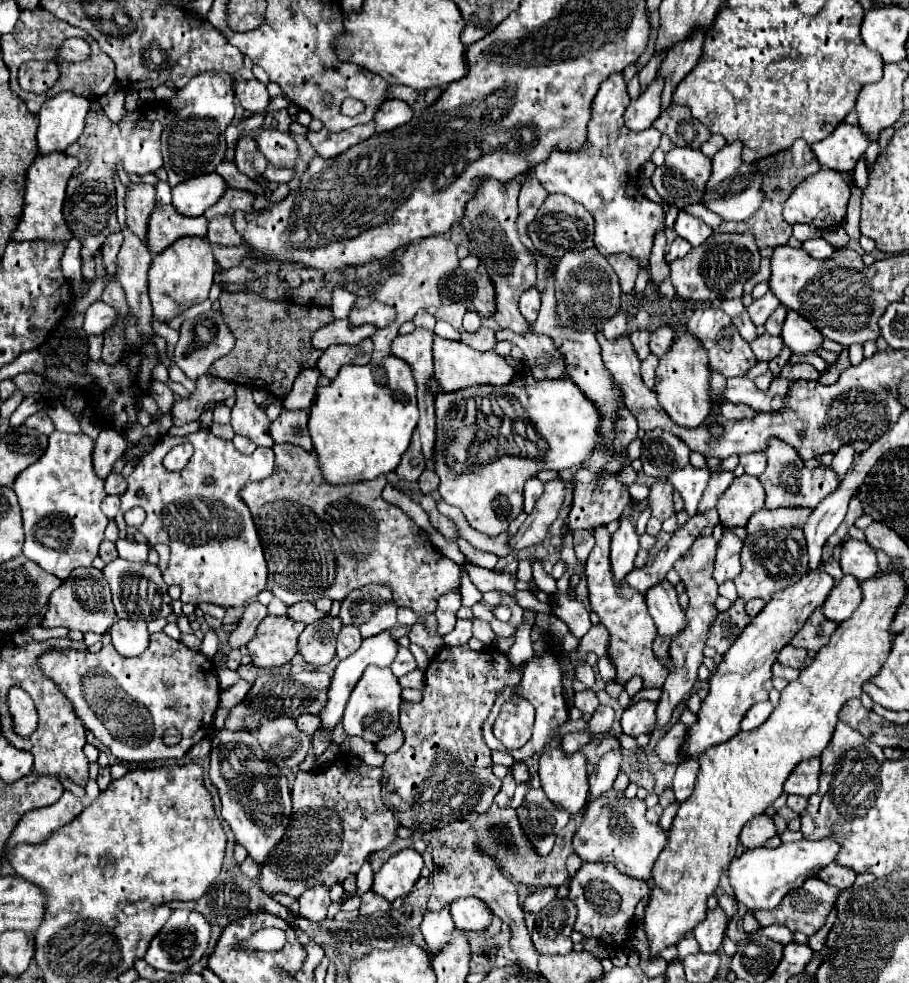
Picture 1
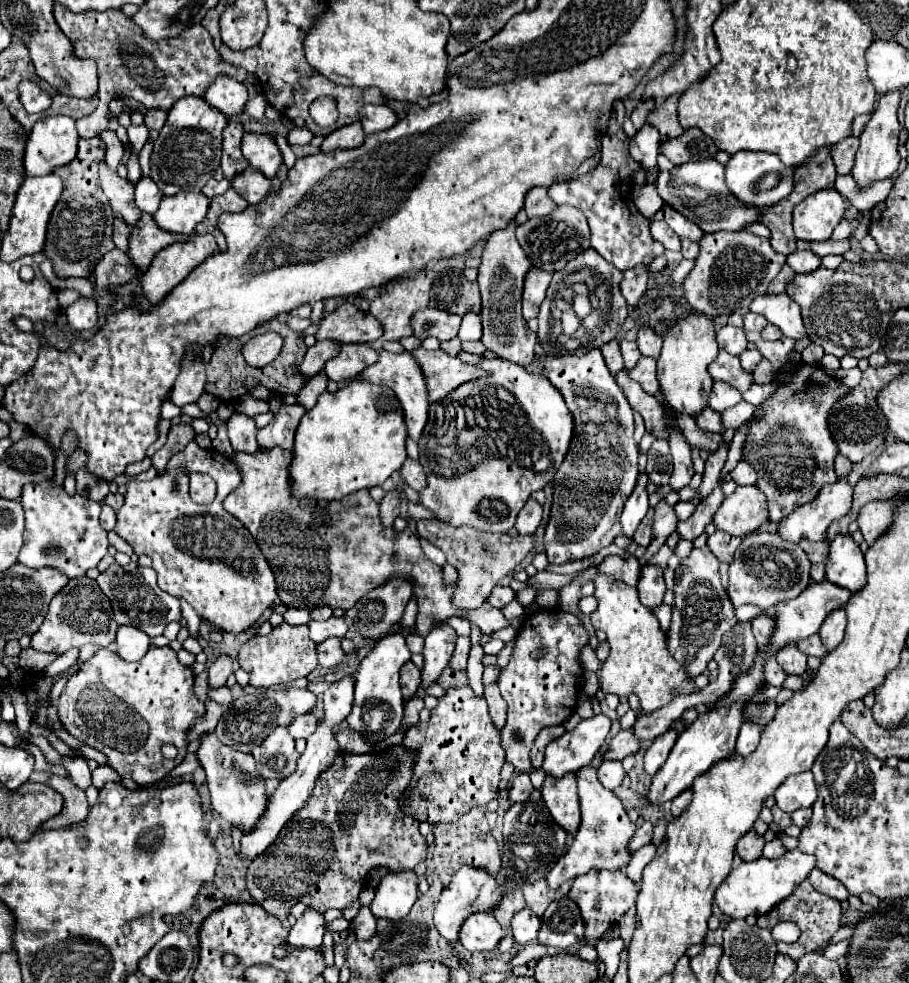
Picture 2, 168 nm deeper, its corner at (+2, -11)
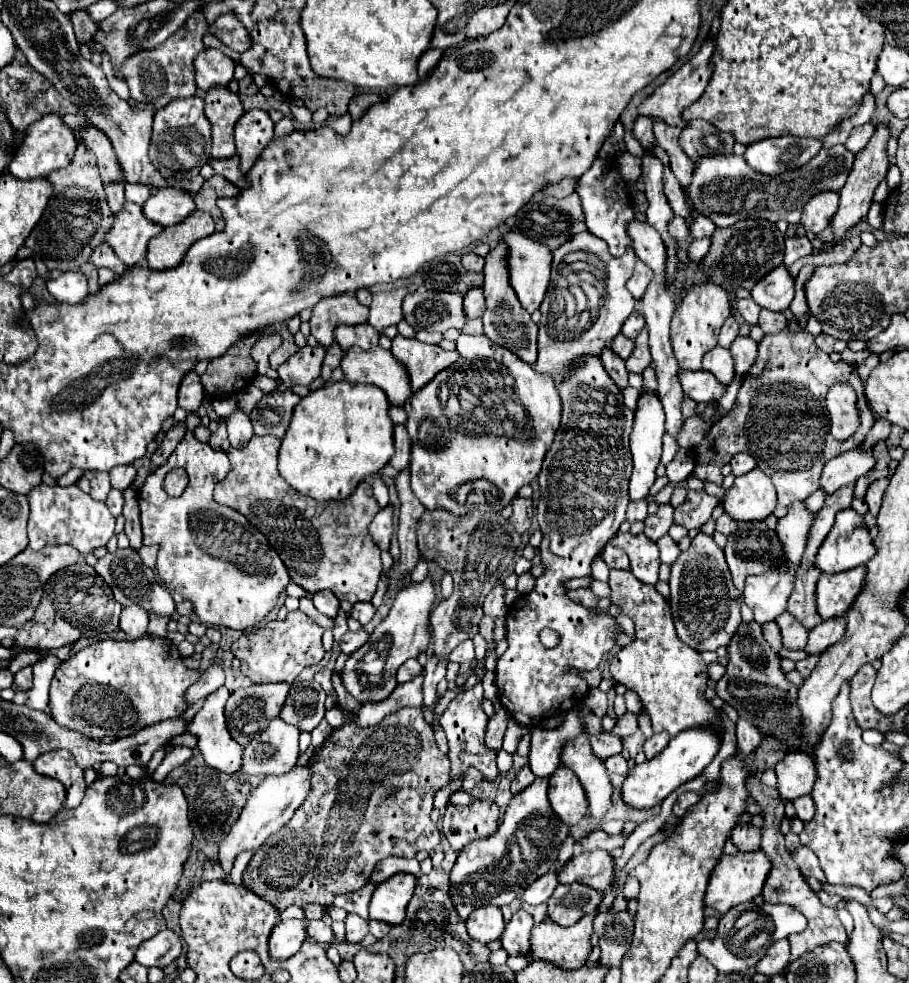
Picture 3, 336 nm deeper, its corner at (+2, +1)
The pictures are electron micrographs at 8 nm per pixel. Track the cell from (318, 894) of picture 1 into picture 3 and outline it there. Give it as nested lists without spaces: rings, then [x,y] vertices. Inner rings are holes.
[[[306,917],[280,921],[270,933],[270,955],[274,959],[288,959],[294,953],[298,953],[298,949],[308,937],[306,925],[308,925]]]

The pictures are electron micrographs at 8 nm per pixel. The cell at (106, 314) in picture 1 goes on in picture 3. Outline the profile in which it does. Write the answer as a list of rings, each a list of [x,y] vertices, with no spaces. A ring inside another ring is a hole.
[[[66,271],[60,277],[48,281],[48,291],[60,303],[82,305],[88,297],[88,283],[80,271]]]

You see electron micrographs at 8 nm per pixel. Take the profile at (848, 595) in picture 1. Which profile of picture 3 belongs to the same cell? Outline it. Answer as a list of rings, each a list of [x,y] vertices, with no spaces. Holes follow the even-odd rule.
[[[844,615],[832,617],[832,619],[824,621],[822,625],[816,625],[810,631],[810,639],[808,639],[808,645],[806,645],[806,653],[810,653],[810,655],[822,653],[826,647],[830,647],[836,641],[840,641],[842,635],[844,635],[844,631],[846,631],[846,617]]]

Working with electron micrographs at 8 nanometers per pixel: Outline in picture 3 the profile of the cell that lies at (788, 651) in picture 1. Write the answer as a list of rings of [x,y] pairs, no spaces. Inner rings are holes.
[[[788,611],[778,615],[776,623],[782,629],[782,641],[784,641],[786,649],[804,649],[806,647],[808,631]]]

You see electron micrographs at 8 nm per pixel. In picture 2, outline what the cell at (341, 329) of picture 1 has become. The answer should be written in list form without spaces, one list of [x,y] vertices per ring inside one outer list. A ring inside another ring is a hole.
[[[318,341],[314,347],[308,349],[308,353],[306,353],[306,357],[304,357],[302,365],[300,365],[300,373],[306,379],[310,379],[316,373],[320,373],[324,369],[326,361],[332,359],[338,353],[338,347],[340,345],[334,343],[334,341]]]

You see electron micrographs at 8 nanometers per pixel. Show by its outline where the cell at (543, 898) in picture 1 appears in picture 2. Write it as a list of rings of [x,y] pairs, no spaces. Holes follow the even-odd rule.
[[[522,909],[512,919],[512,937],[518,945],[534,941],[538,937],[538,929],[540,929],[540,919],[530,909]]]

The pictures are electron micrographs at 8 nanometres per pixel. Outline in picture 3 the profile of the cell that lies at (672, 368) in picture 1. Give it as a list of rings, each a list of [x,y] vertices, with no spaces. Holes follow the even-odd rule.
[[[702,283],[688,289],[680,307],[674,311],[672,331],[670,331],[674,357],[676,357],[680,369],[686,369],[686,371],[700,371],[702,369],[702,357],[712,347],[716,347],[720,327],[730,315],[732,315],[730,297],[726,297],[724,289],[718,289],[716,285],[702,285]]]

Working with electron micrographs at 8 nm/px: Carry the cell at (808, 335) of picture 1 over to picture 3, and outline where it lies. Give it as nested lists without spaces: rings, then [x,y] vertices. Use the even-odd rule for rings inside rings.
[[[780,265],[774,273],[768,273],[762,281],[758,281],[750,293],[760,307],[782,313],[794,299],[794,279],[788,275],[786,267]]]

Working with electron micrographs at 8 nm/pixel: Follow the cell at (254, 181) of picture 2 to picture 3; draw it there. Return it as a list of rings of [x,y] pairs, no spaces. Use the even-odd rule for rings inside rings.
[[[230,157],[230,159],[210,159],[210,165],[214,167],[214,171],[218,175],[226,177],[230,183],[238,185],[240,189],[248,189],[250,187],[250,181],[240,171],[240,159],[238,157]]]

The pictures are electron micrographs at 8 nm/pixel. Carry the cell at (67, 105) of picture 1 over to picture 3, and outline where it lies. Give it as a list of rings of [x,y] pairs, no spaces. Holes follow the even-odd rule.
[[[48,113],[48,115],[40,117],[38,121],[34,121],[26,129],[26,137],[24,137],[22,145],[18,147],[18,151],[16,151],[8,171],[14,177],[20,177],[20,179],[46,177],[50,171],[62,169],[62,167],[66,167],[74,159],[76,145],[78,145],[76,133],[62,121],[62,115],[60,113]]]

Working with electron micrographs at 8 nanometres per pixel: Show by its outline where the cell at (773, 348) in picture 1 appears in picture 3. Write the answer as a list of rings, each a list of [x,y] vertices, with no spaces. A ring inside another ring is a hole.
[[[738,337],[738,341],[730,345],[730,351],[736,363],[736,375],[746,375],[758,357],[758,343],[750,337]]]

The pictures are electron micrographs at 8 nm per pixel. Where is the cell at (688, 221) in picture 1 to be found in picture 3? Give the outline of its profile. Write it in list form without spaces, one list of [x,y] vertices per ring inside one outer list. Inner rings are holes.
[[[670,167],[664,169],[664,193],[666,193],[666,199],[674,211],[674,215],[680,215],[680,217],[690,217],[690,213],[694,211],[692,205],[690,205],[690,199],[686,197],[686,193],[682,191],[678,179],[674,177],[674,173],[670,171]]]

